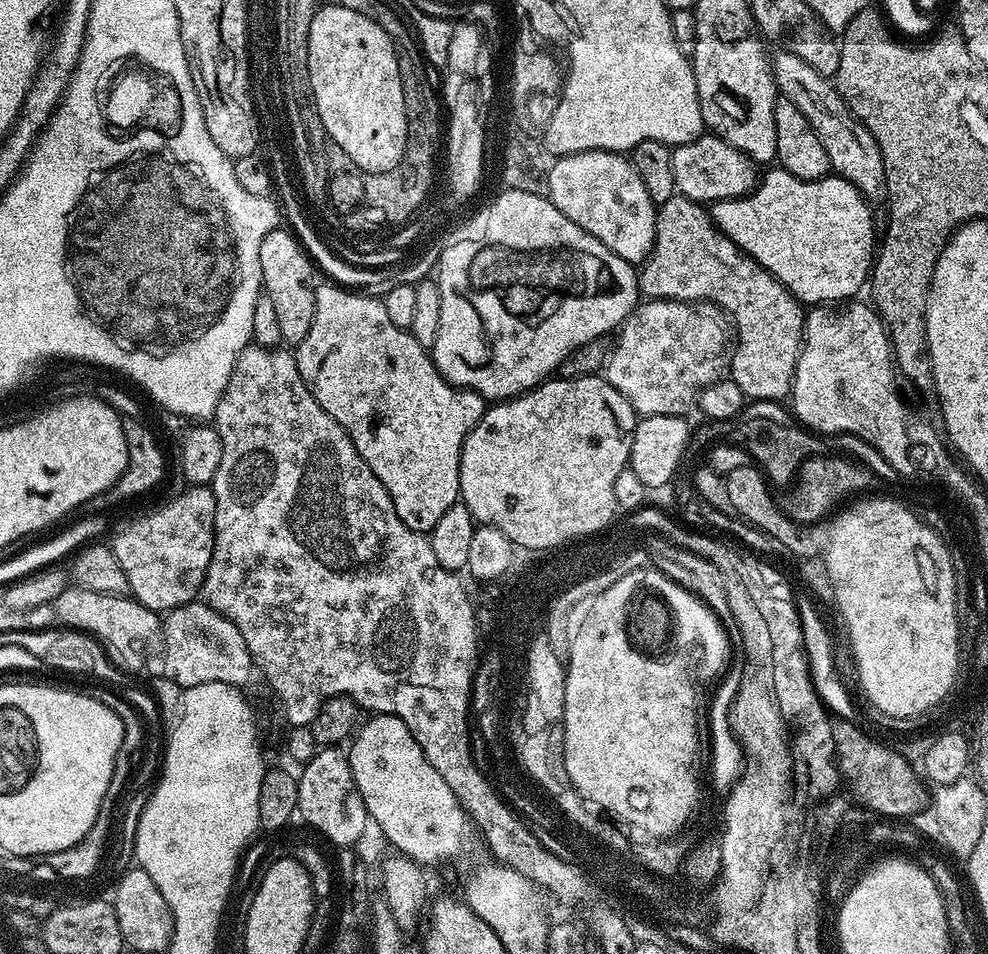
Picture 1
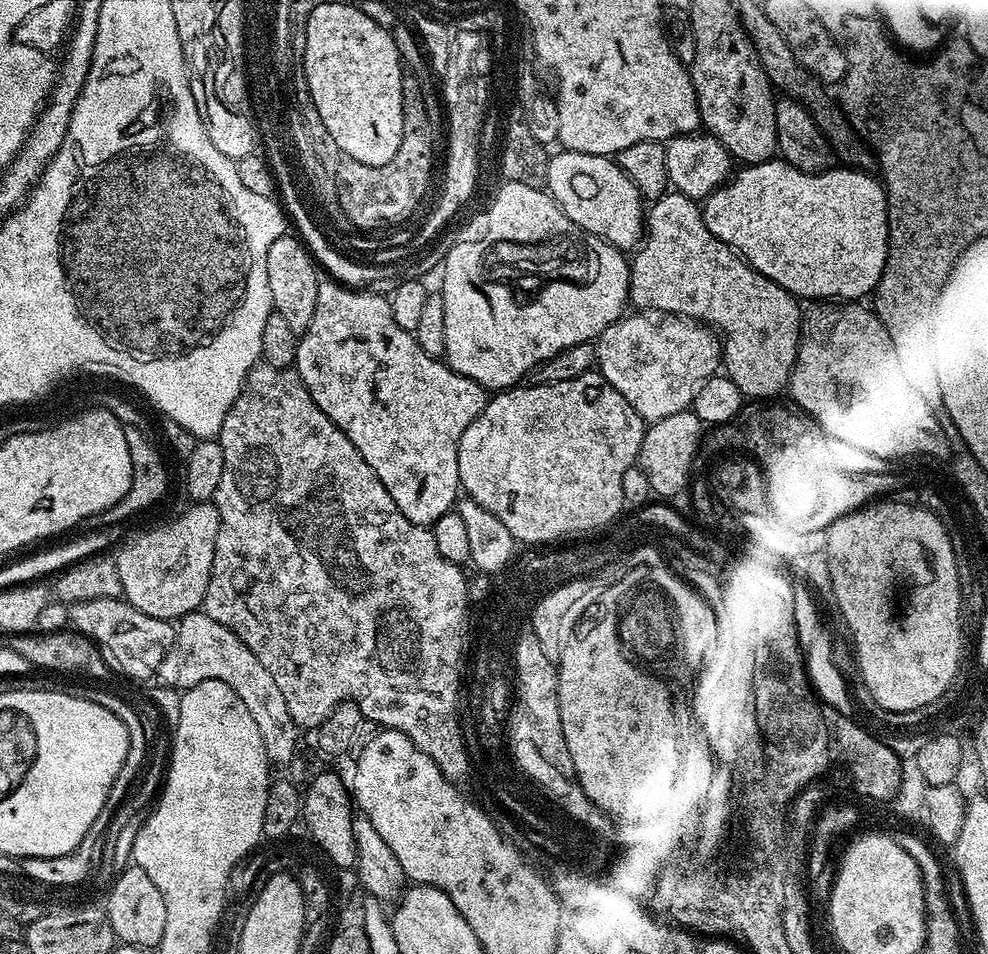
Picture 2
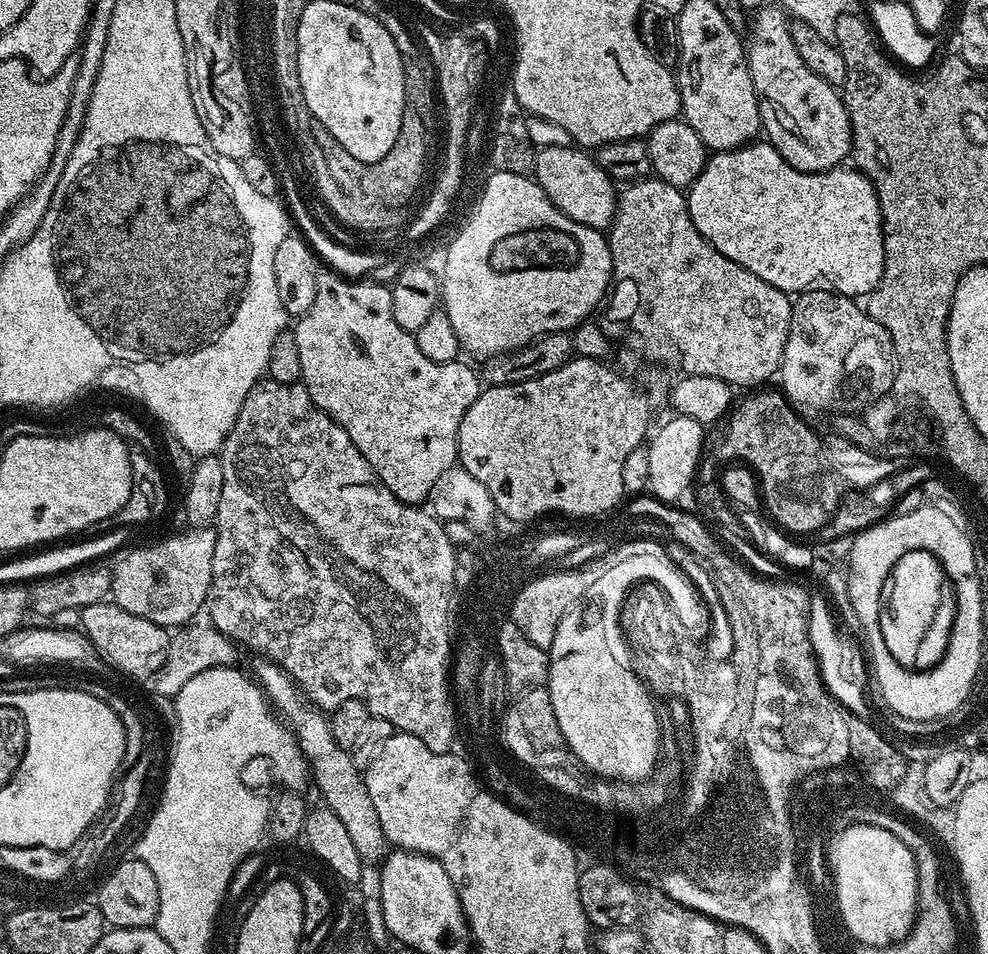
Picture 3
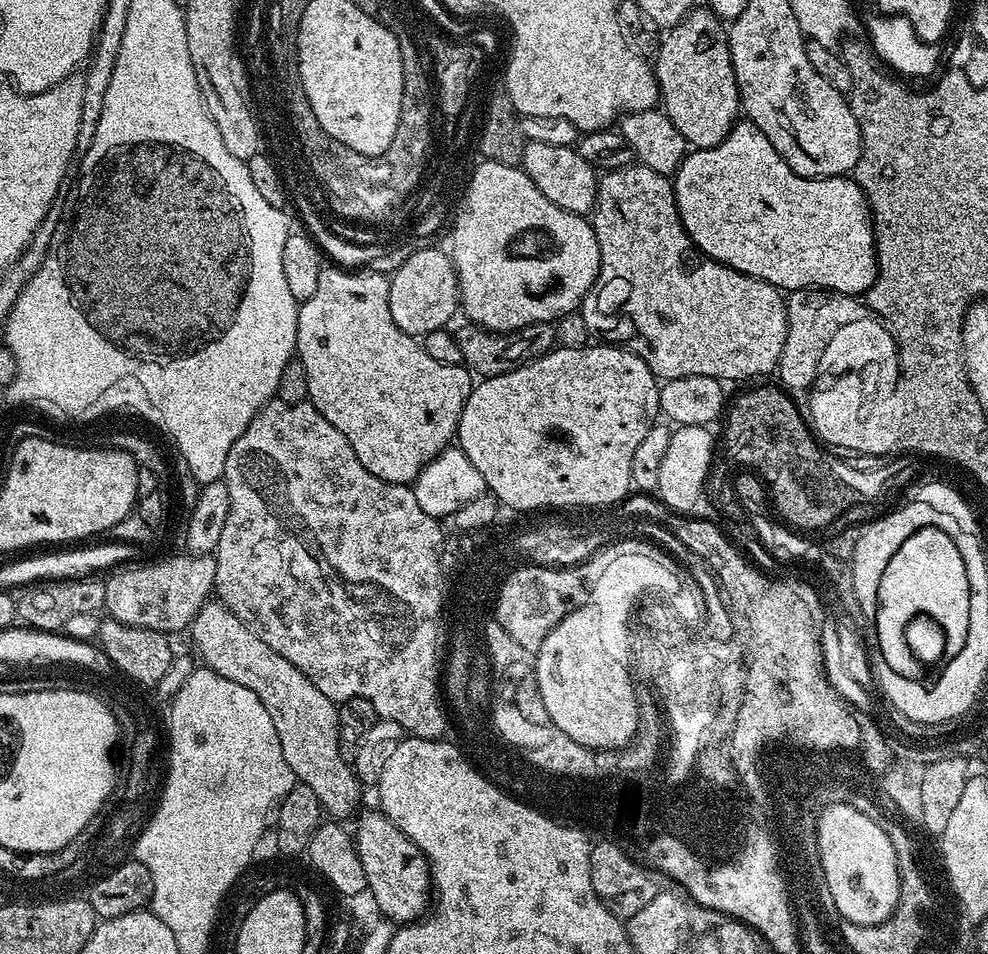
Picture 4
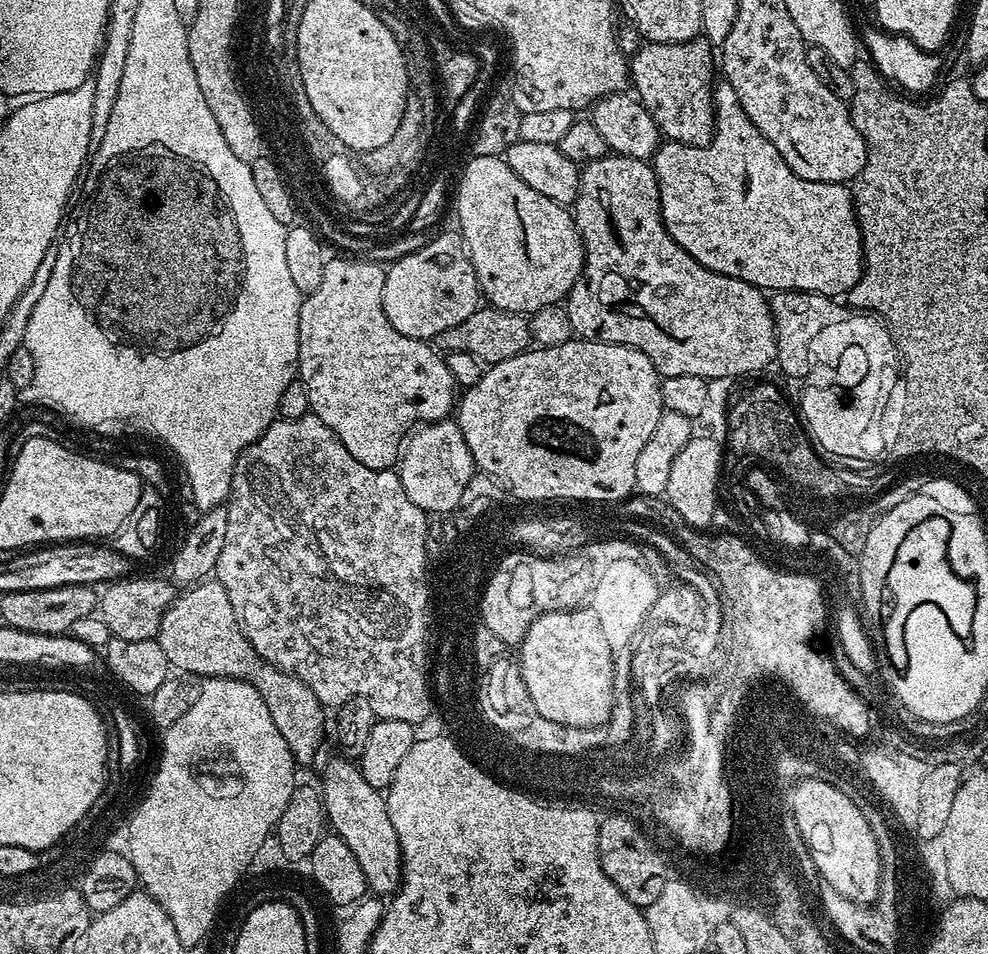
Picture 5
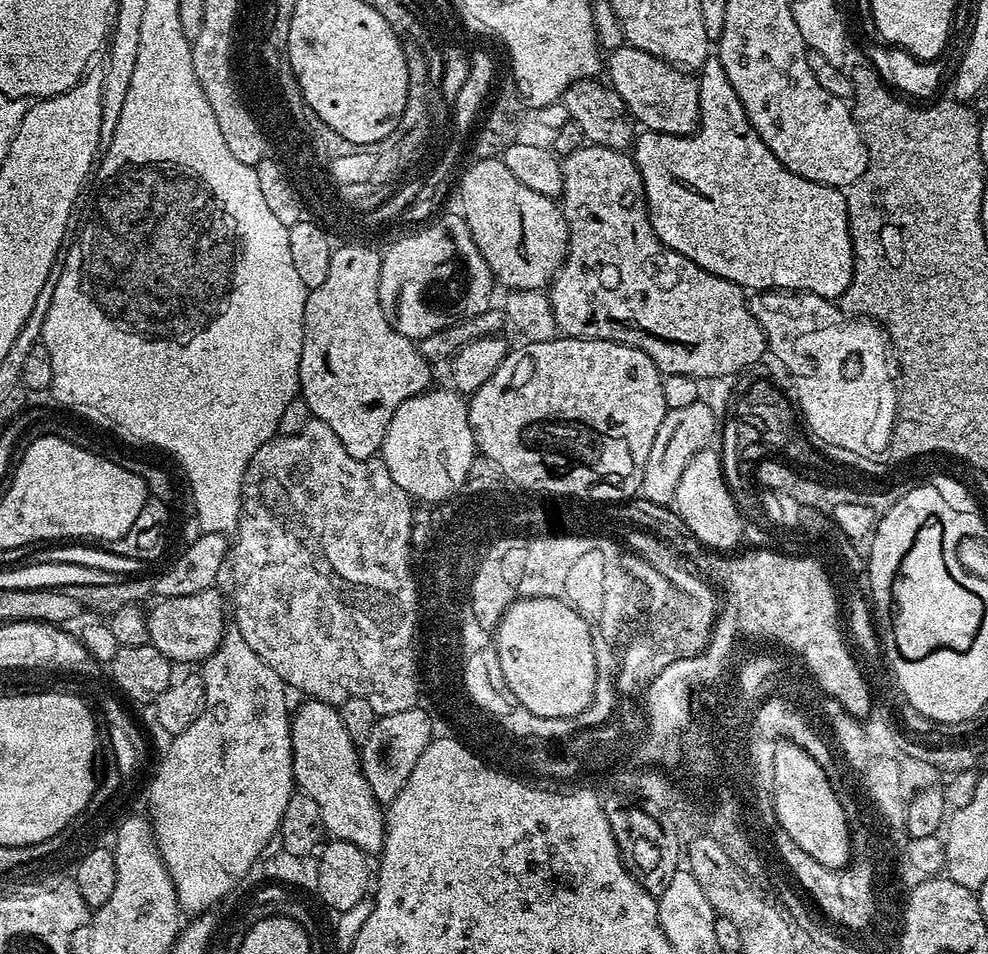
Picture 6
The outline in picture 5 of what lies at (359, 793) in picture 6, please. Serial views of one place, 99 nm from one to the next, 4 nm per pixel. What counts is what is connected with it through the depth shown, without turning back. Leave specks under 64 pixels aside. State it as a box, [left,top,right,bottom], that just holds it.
[318,759,404,898]

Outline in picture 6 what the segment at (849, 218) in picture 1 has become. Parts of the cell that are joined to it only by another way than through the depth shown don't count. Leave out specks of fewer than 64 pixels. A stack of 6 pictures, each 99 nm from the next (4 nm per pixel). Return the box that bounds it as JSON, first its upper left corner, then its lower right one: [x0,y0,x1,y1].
[630,55,852,301]

